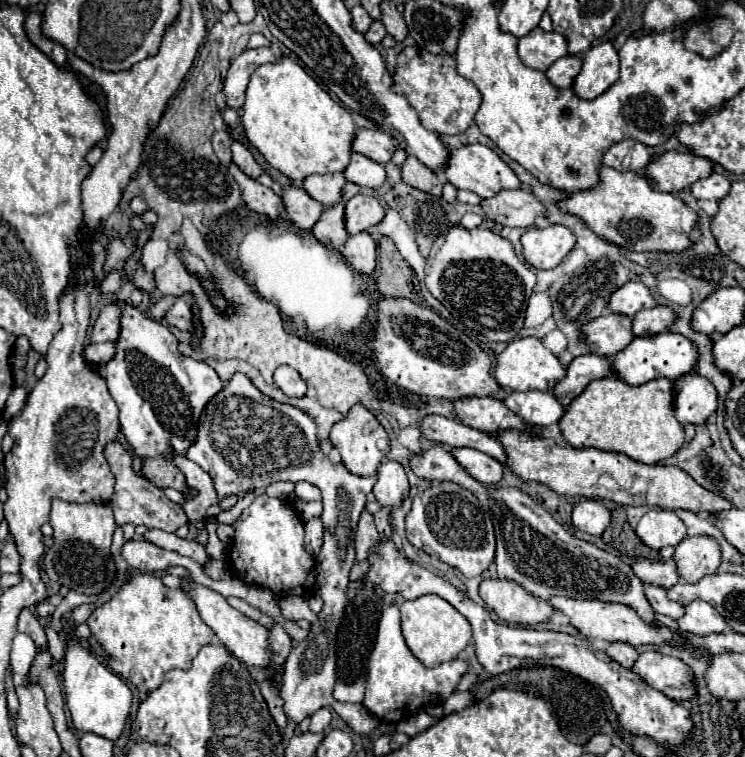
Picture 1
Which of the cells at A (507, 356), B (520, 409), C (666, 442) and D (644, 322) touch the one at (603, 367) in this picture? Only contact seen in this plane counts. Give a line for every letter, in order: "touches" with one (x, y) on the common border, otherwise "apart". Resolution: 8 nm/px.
A: touches (560, 380)
B: touches (557, 399)
C: touches (587, 384)
D: apart

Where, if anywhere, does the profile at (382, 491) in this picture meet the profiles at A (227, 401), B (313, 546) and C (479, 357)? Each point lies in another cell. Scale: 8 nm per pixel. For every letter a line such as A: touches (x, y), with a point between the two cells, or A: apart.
A: touches (375, 483)
B: apart
C: apart

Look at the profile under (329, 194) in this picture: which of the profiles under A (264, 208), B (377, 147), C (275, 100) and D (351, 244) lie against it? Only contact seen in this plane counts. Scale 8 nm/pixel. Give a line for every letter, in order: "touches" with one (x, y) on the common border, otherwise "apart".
A: apart
B: apart
C: touches (320, 174)
D: apart

